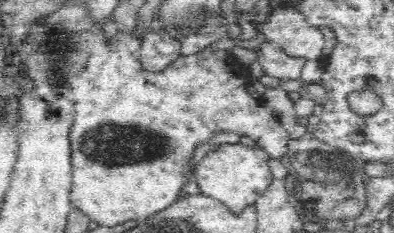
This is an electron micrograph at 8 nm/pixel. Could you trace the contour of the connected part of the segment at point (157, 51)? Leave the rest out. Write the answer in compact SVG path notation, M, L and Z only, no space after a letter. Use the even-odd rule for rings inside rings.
M145 33L140 44L141 65L154 72L165 69L181 55L181 43L171 34Z

